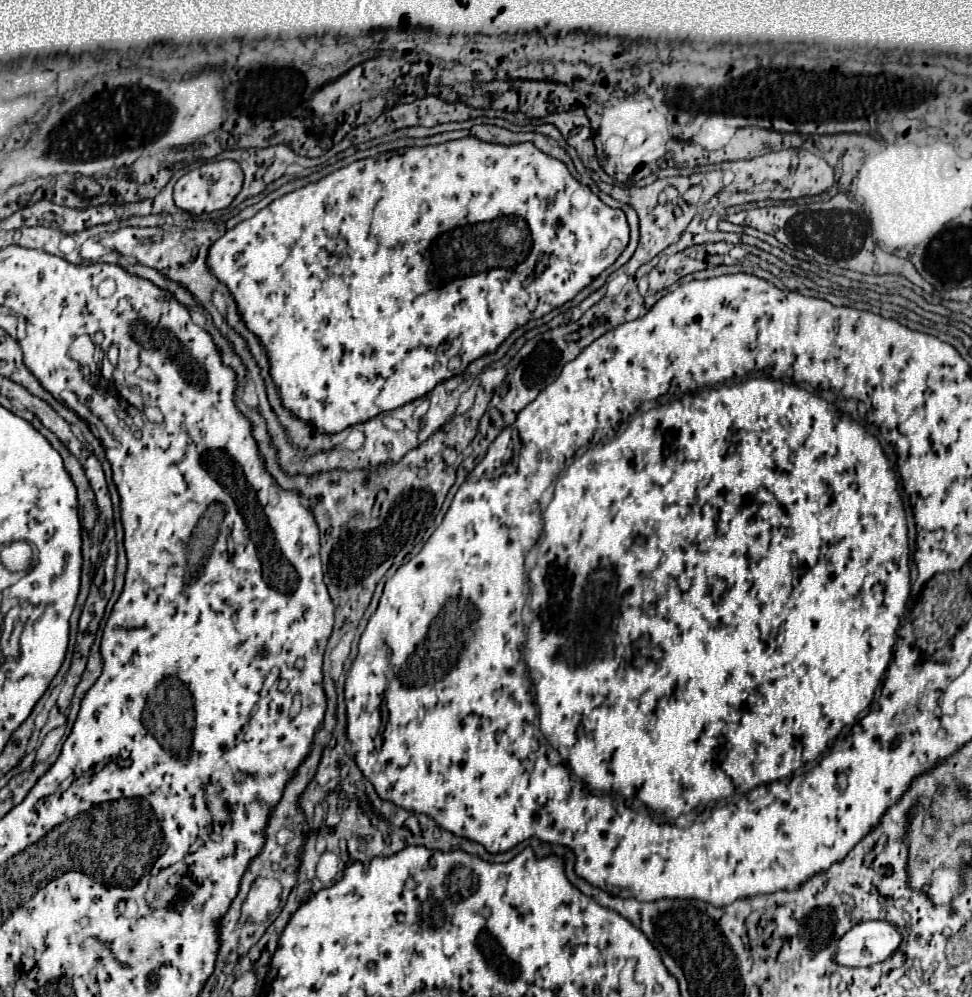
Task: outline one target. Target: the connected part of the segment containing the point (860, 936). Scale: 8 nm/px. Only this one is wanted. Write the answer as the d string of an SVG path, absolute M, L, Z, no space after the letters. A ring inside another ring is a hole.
M884 920L860 922L840 940L834 960L842 966L872 966L884 962L902 944L900 930Z

